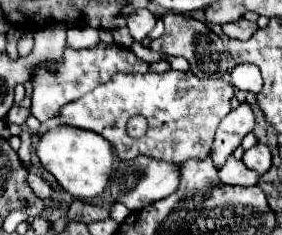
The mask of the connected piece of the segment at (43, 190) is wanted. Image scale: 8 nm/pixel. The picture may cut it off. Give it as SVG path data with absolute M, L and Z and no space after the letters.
M28 175L28 183L30 183L30 187L32 187L32 191L34 191L36 197L40 197L40 199L48 199L48 197L52 195L52 187L50 187L42 177Z

